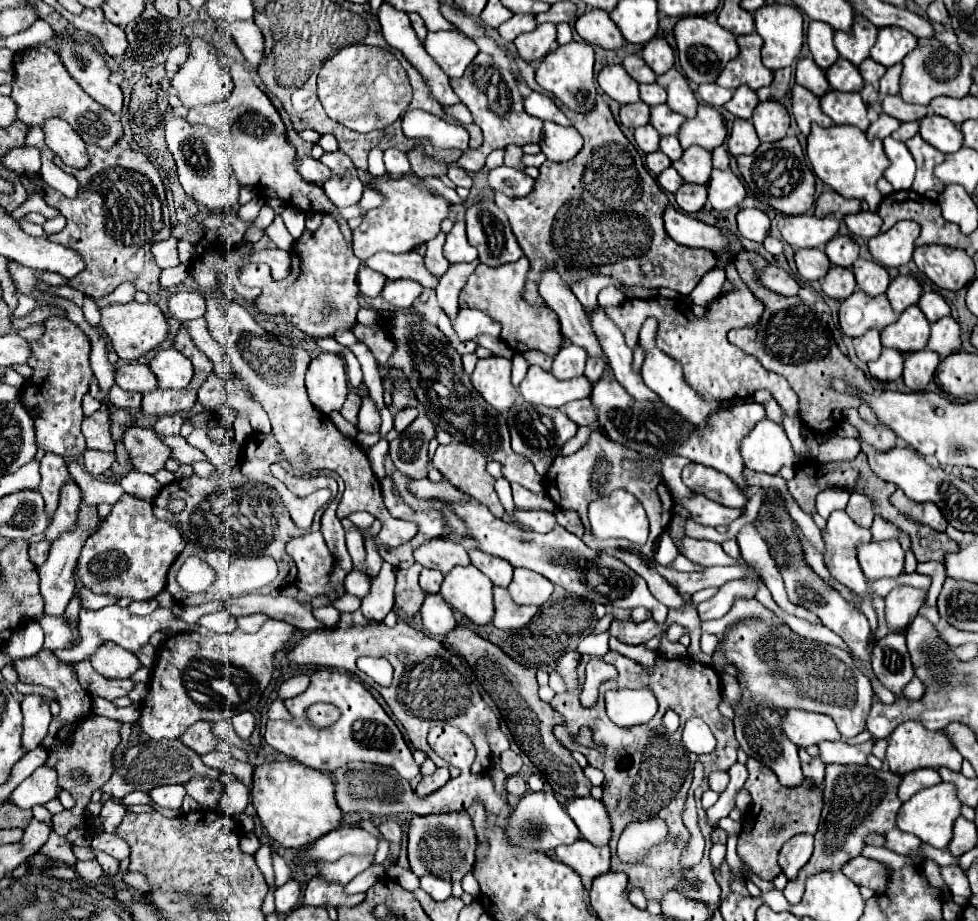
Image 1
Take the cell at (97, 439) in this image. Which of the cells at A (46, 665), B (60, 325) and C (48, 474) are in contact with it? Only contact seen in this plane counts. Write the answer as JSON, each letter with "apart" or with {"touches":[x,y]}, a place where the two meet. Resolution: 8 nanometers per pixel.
{"A":"apart","B":{"touches":[82,433]},"C":"apart"}

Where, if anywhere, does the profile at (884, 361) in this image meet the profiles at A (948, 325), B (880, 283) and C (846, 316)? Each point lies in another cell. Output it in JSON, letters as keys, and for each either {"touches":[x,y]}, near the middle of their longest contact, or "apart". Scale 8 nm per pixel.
{"A":"apart","B":"apart","C":"apart"}

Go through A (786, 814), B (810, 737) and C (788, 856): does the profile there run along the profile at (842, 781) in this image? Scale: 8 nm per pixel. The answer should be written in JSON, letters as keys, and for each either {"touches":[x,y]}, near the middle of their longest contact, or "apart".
{"A":{"touches":[821,809]},"B":"apart","C":{"touches":[807,860]}}

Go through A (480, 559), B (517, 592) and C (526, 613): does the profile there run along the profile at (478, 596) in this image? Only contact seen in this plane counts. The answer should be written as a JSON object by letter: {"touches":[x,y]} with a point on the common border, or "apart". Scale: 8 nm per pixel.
{"A":{"touches":[482,572]},"B":"apart","C":{"touches":[493,604]}}

